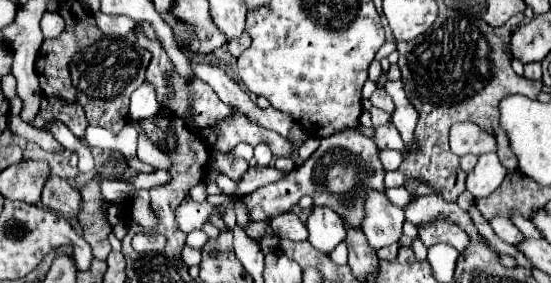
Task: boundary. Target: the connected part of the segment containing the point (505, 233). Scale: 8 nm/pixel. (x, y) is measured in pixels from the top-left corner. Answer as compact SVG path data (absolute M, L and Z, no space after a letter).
M493 218L493 220L491 220L491 228L495 230L495 234L497 234L503 242L507 242L507 244L511 244L511 246L519 246L519 244L525 240L525 236L517 230L517 226L515 226L509 218Z

